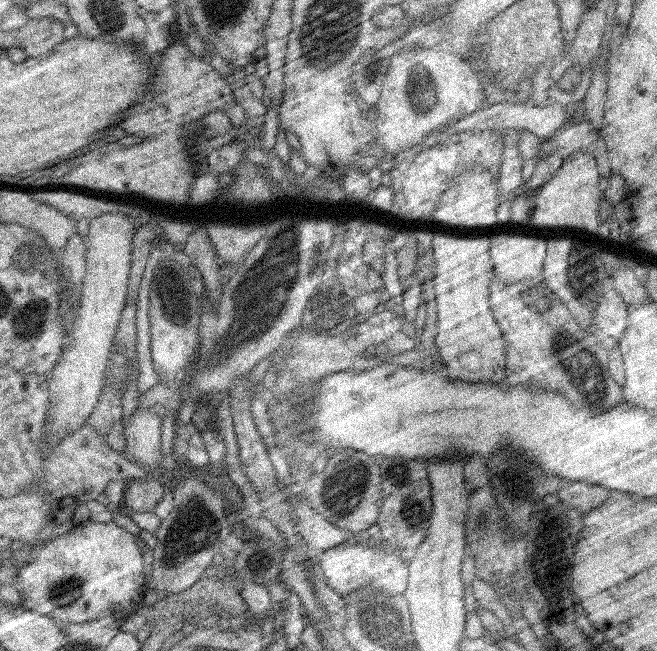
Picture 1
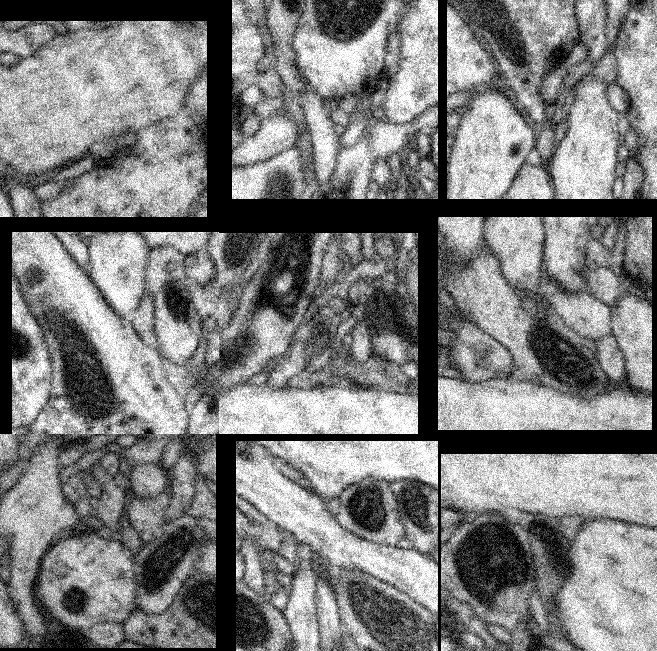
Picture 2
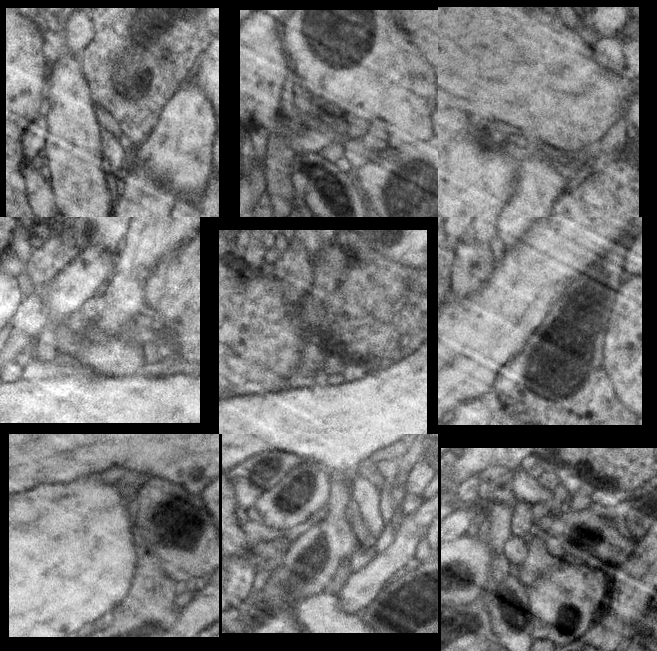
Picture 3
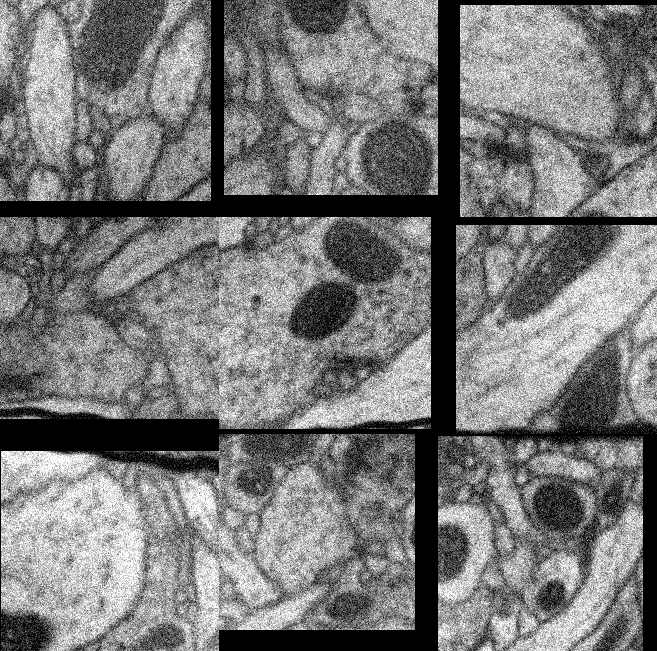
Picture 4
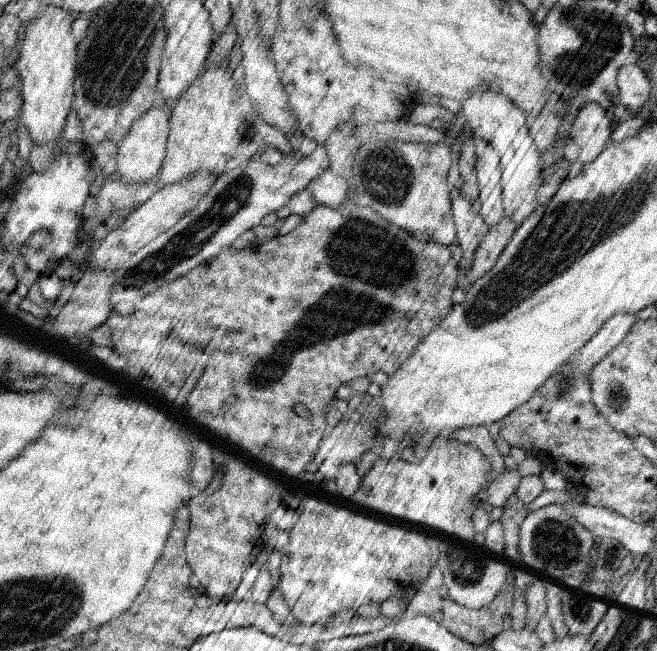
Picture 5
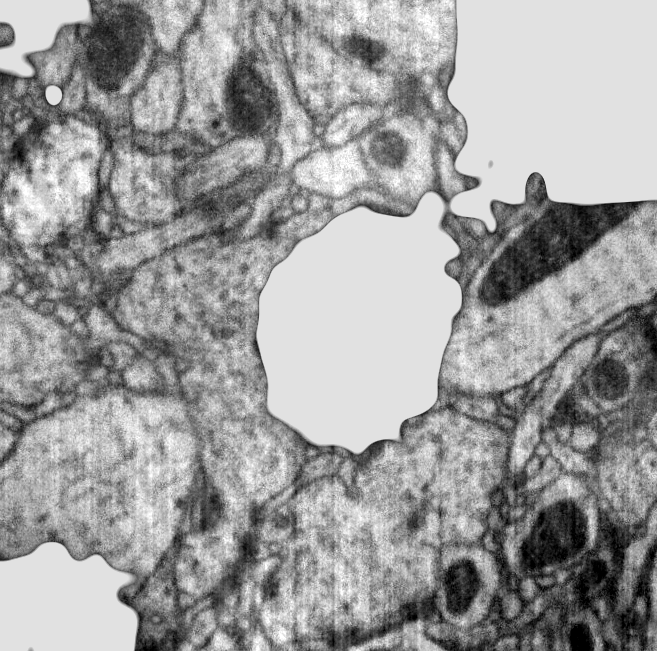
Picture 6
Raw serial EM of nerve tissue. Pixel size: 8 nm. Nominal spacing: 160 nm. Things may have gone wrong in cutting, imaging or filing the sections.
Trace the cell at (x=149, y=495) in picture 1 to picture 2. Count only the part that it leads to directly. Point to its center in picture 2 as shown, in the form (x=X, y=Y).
(x=148, y=517)

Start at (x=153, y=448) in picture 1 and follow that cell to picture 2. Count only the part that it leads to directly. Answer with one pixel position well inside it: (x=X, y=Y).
(x=146, y=483)

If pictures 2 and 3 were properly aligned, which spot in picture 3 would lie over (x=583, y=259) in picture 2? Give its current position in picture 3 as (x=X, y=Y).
(x=48, y=251)

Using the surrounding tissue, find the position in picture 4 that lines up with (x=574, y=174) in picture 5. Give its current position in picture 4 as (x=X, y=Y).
(x=599, y=178)

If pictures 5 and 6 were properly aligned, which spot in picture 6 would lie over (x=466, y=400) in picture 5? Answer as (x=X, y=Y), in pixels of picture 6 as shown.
(x=473, y=384)

